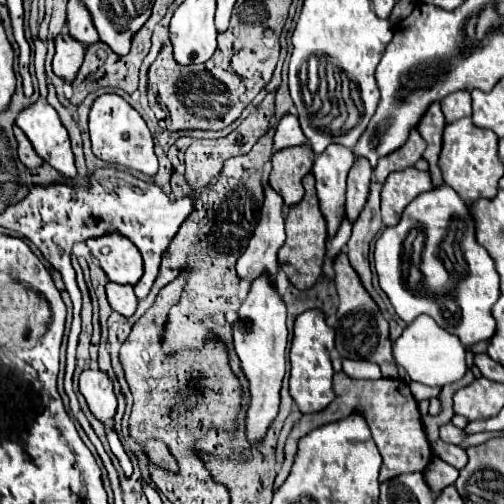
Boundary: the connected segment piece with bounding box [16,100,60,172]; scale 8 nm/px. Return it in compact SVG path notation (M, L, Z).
M38 100L20 112L16 124L24 130L38 156L58 172L58 114L56 110Z

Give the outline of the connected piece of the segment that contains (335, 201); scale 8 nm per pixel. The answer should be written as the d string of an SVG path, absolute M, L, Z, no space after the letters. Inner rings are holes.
M330 144L322 154L316 156L312 174L316 176L316 192L320 208L326 214L328 234L334 236L342 218L346 202L346 176L352 166L352 150L340 144Z

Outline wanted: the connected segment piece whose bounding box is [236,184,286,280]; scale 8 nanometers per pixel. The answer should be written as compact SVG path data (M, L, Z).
M264 184L264 206L260 222L236 262L240 278L254 280L262 272L268 272L270 278L276 278L276 252L284 244L284 202L282 196L270 186Z

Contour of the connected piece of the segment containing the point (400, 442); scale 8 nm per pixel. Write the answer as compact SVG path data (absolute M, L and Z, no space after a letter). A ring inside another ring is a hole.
M338 372L338 374L334 374L334 392L336 392L336 398L328 404L328 408L324 408L320 412L304 414L302 420L294 426L292 434L286 440L286 460L284 460L280 474L276 476L274 488L278 488L278 484L282 484L286 472L290 472L290 464L292 464L292 458L294 458L294 452L296 452L298 438L302 438L306 432L310 432L310 430L314 430L322 424L346 418L354 410L360 410L360 412L366 414L366 420L368 420L370 430L372 430L372 438L374 438L374 442L376 442L376 446L382 454L384 462L382 462L382 468L380 468L380 482L390 480L398 474L402 474L402 472L414 472L414 470L422 472L430 464L432 446L430 446L426 432L422 428L418 404L416 404L414 396L412 396L412 392L410 392L410 388L404 380L394 380L394 378L354 380L354 378L348 378L344 372Z

